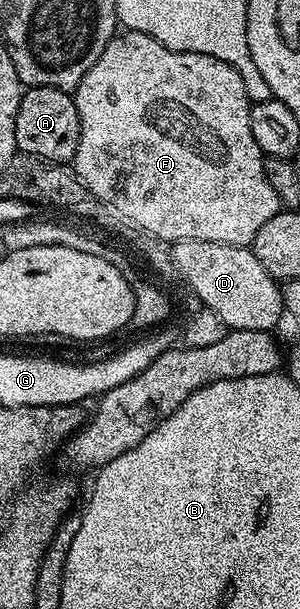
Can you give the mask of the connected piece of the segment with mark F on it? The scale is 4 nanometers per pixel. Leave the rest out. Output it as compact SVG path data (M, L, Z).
M122 31L114 36L112 42L103 50L99 62L83 74L75 89L77 113L81 123L81 141L77 153L73 155L71 169L88 190L94 201L116 213L121 220L134 228L140 229L151 236L170 242L178 240L202 240L203 242L219 242L234 244L237 248L252 245L255 234L259 234L259 226L267 222L276 212L282 211L281 200L271 190L271 184L265 177L265 160L263 153L251 135L251 101L243 86L243 78L227 62L219 62L219 58L211 58L207 54L194 52L176 52L163 46L155 38L142 32Z

